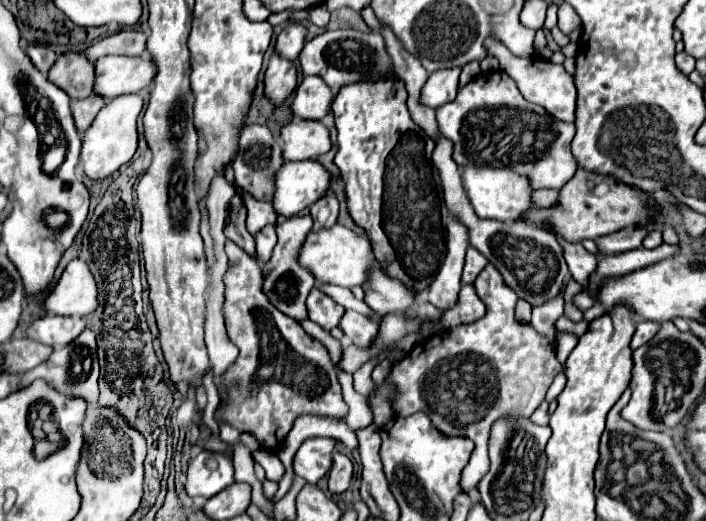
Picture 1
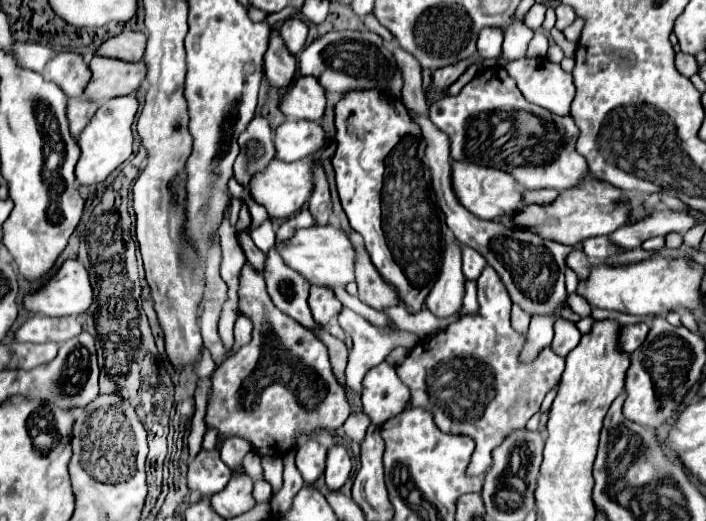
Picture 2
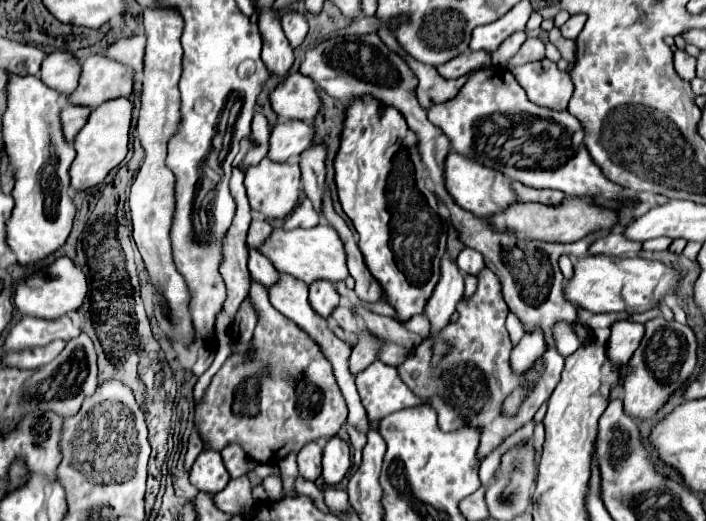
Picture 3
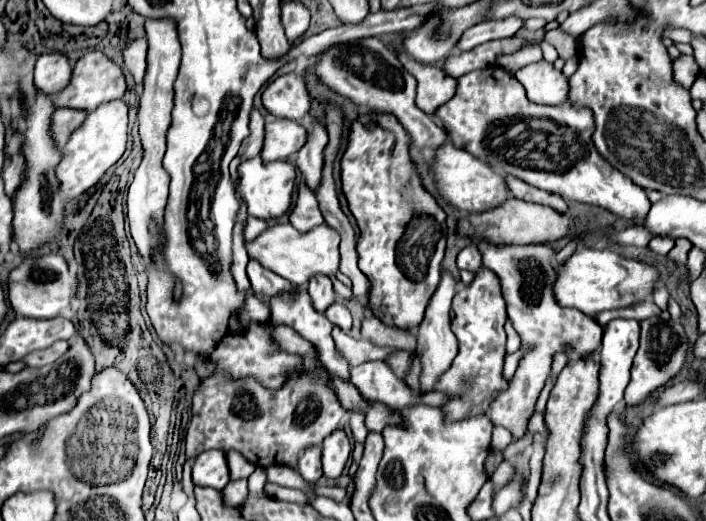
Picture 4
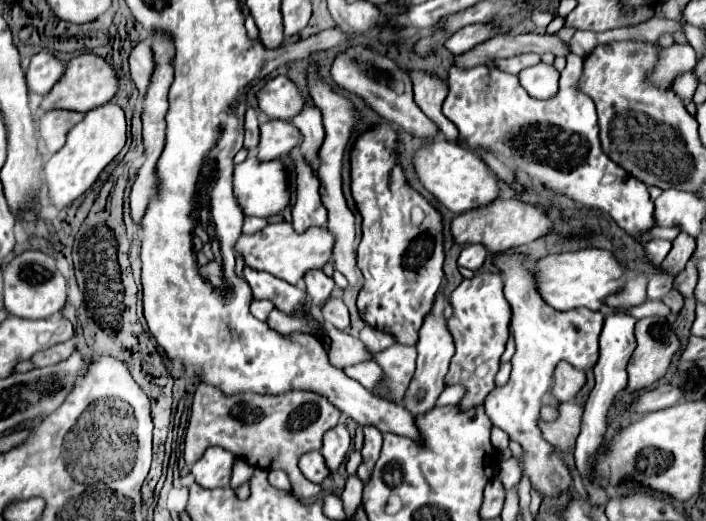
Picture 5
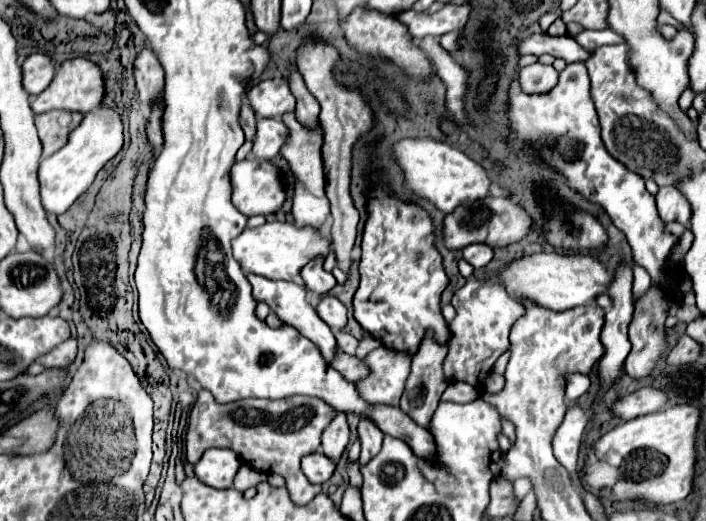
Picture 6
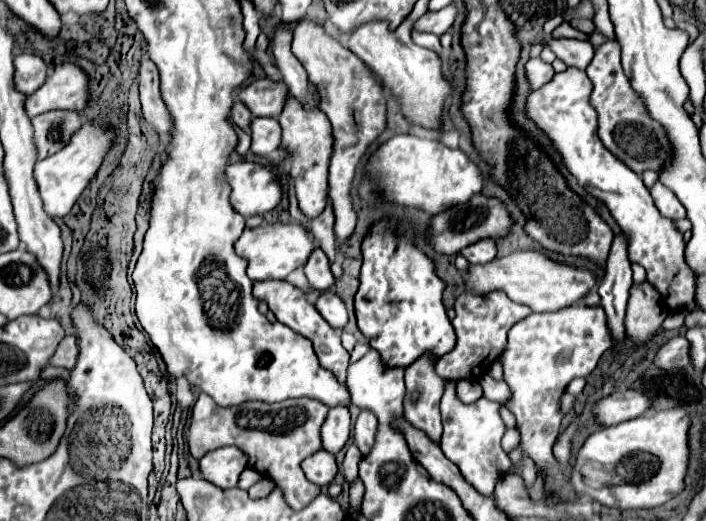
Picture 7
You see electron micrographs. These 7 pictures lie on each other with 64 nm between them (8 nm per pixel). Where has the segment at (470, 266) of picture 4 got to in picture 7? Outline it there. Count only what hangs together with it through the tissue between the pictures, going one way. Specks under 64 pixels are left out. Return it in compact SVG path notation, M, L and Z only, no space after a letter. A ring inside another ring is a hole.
M482 238L476 244L470 244L460 252L470 264L486 264L496 258L496 240L494 238Z

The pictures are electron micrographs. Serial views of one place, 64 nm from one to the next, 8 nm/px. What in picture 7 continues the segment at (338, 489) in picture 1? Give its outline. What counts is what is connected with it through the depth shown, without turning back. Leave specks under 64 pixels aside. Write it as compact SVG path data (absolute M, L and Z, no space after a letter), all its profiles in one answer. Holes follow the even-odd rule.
M340 404L328 410L328 418L322 424L322 444L324 450L336 454L350 436L350 412L348 406Z

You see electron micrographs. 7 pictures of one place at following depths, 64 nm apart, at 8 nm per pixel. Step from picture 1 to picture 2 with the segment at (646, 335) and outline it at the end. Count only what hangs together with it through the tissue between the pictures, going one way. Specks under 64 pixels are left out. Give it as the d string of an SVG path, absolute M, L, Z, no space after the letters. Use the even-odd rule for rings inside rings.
M640 322L640 324L632 324L632 326L620 326L620 352L632 354L646 338L648 334L648 324Z

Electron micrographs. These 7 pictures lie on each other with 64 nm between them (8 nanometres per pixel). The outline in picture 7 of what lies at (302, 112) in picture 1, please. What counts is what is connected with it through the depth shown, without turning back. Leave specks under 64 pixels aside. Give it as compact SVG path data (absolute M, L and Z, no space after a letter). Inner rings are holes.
M262 78L242 88L238 96L246 104L246 108L252 112L252 116L278 118L284 108L286 86L282 82L272 82L268 78Z

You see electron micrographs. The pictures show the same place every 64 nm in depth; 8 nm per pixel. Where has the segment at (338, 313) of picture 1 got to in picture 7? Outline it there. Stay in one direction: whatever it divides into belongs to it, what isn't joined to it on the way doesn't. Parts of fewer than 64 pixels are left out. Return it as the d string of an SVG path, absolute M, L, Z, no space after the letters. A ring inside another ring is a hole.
M316 246L312 250L304 272L306 272L306 278L308 278L310 286L316 288L316 290L326 290L334 284L334 276L330 272L330 260L320 246Z

